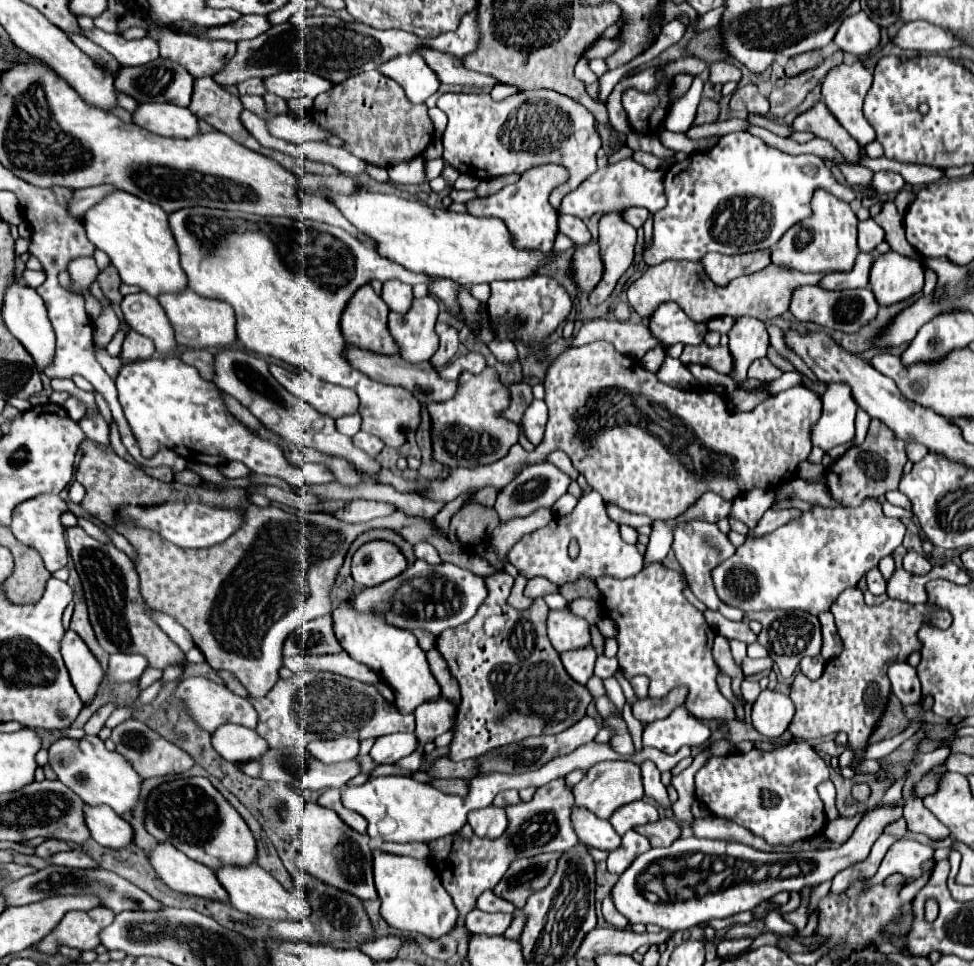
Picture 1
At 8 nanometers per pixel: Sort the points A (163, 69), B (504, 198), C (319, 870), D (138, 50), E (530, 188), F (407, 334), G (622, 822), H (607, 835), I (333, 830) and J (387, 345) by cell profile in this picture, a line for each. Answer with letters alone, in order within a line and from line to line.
A
B E
C I
D
F
G
H
J

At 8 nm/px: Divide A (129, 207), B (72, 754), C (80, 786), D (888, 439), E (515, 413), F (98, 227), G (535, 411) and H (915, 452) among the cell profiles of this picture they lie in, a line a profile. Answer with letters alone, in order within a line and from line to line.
A F
B C
D
E
G
H

